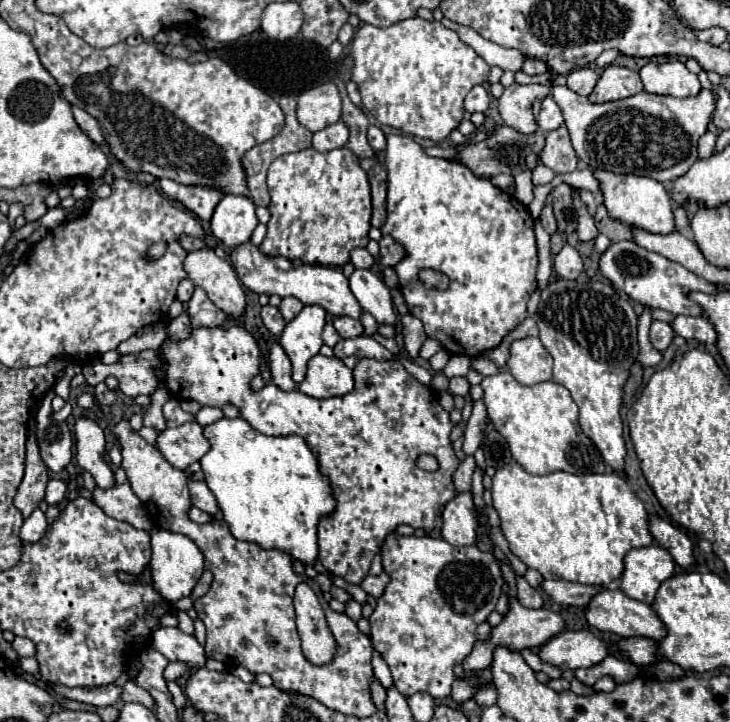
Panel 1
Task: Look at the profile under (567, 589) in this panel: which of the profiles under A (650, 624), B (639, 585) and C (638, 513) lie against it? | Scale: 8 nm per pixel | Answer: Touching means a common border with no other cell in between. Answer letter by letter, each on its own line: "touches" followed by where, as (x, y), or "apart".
A: touches (593, 596)
B: apart
C: touches (574, 581)

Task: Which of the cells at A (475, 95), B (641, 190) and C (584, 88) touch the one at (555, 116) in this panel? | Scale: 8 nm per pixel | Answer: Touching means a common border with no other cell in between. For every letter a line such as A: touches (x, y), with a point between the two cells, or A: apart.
A: apart
B: apart
C: apart

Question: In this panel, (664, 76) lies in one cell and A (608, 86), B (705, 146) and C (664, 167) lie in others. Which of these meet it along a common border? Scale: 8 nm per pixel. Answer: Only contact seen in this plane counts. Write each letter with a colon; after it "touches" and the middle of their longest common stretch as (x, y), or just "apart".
A: touches (641, 80)
B: apart
C: touches (673, 95)

